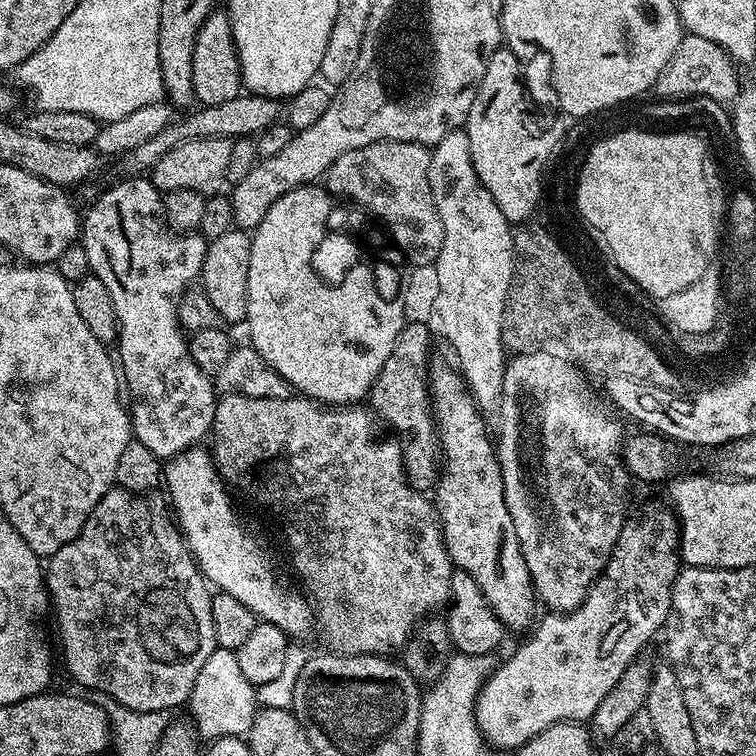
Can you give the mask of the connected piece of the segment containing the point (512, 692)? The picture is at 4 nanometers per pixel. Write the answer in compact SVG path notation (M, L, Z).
M667 507L652 508L636 521L625 523L622 534L603 572L588 589L588 597L572 612L552 612L535 621L528 636L504 661L497 663L476 699L476 724L491 747L497 750L522 747L530 738L555 724L588 722L602 698L614 690L618 678L641 655L652 635L667 625L672 584L680 572L680 526Z

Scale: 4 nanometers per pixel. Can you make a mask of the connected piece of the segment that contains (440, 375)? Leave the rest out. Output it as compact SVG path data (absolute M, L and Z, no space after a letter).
M444 364L431 365L430 395L436 422L436 435L440 438L442 453L442 471L440 479L436 481L434 503L436 515L440 517L440 528L444 531L444 545L453 565L459 571L470 574L474 582L478 582L478 590L482 590L486 602L492 607L497 618L502 621L505 629L531 629L538 616L536 587L532 584L532 575L526 566L522 546L518 542L518 530L514 526L514 518L510 518L510 510L506 506L504 475L500 469L498 448L493 441L492 444L488 441L488 428L484 425L485 413L480 411L476 400L469 394L464 379L452 366L447 368Z

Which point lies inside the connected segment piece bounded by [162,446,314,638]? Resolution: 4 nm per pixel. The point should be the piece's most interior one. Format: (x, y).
(231, 559)

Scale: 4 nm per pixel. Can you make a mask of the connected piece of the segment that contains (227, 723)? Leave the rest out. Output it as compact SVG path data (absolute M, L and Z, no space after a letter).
M216 648L210 654L195 679L188 708L192 710L191 719L201 739L211 742L224 736L247 735L258 711L257 691L255 685L243 677L235 652Z

